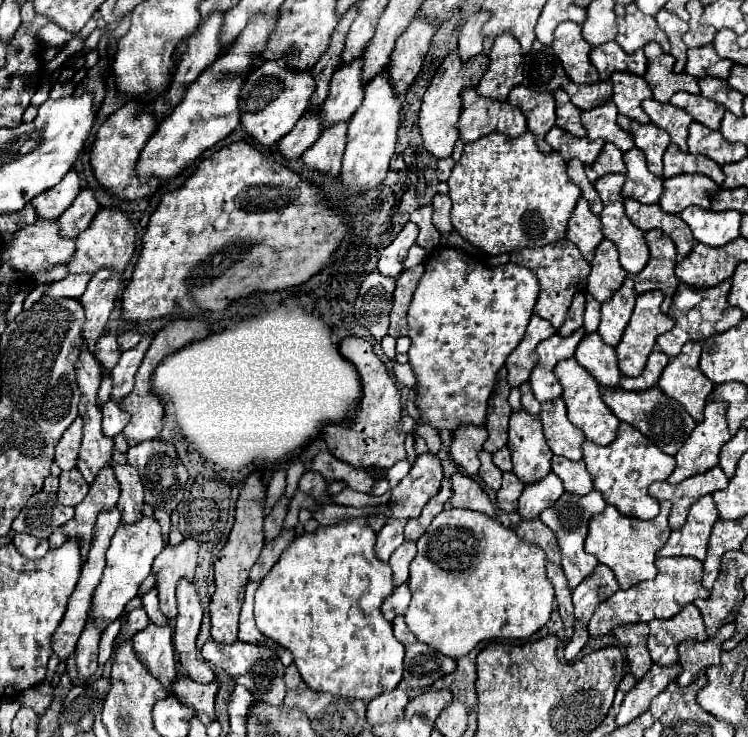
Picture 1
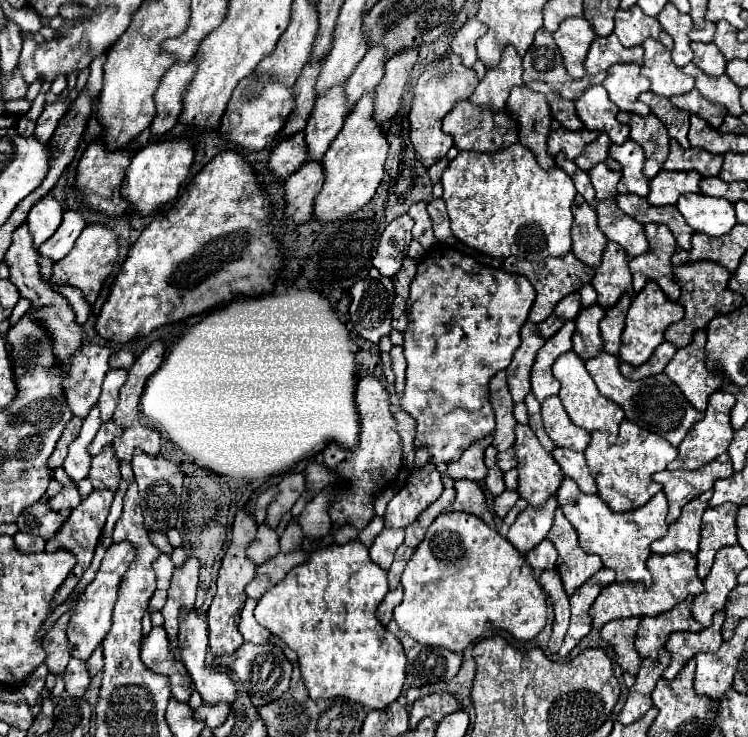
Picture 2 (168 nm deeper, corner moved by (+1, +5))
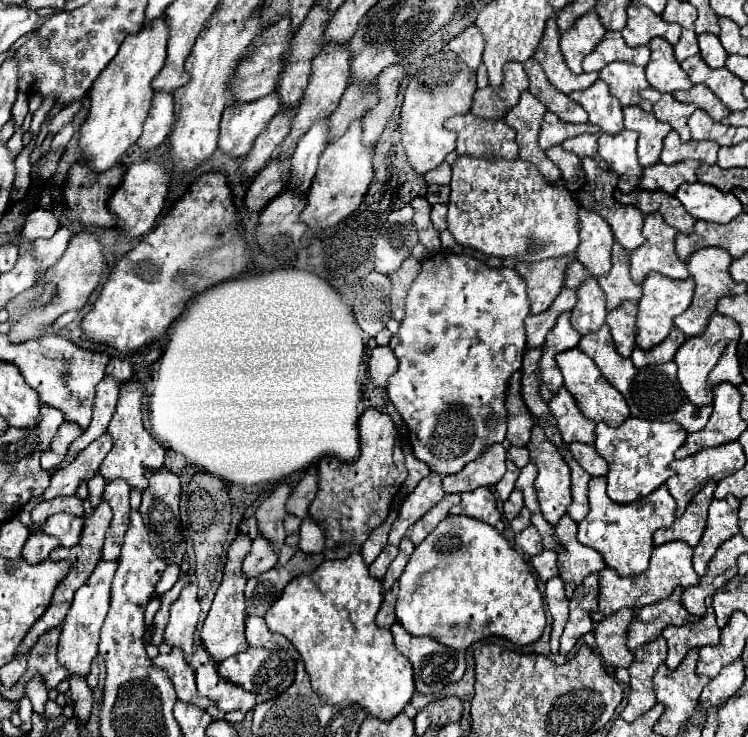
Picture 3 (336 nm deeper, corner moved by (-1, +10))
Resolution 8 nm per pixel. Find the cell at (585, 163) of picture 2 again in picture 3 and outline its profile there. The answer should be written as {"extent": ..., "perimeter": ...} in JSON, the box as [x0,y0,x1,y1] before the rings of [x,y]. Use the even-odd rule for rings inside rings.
{"extent":[561,134,607,168],"perimeter":[[[581,134],[581,136],[565,140],[561,146],[565,150],[577,154],[579,158],[585,158],[585,156],[593,158],[599,164],[599,168],[607,168],[607,162],[603,162],[603,158],[597,152],[597,138],[599,138],[599,134]]]}

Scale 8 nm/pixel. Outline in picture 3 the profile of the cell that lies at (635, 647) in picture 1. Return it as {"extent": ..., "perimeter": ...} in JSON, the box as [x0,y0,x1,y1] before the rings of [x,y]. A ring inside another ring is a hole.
{"extent":[595,608,633,668],"perimeter":[[[623,608],[605,620],[595,624],[595,640],[599,654],[607,666],[613,668],[629,668],[633,662],[633,654],[627,648],[627,628],[631,624],[633,610]]]}

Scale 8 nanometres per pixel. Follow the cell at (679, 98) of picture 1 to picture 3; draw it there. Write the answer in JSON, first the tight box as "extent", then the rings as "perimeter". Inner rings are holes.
{"extent":[673,84,731,122],"perimeter":[[[693,84],[693,88],[673,92],[673,96],[675,96],[679,102],[695,104],[697,108],[705,110],[715,122],[719,122],[721,118],[725,118],[725,116],[731,114],[731,110],[729,110],[705,84]]]}

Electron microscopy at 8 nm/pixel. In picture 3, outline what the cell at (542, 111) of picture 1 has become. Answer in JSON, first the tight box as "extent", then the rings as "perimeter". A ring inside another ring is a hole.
{"extent":[503,92,559,184],"perimeter":[[[523,92],[517,106],[511,108],[511,112],[507,112],[503,122],[507,122],[517,132],[519,158],[535,164],[541,176],[545,178],[545,182],[555,184],[559,182],[559,168],[555,168],[555,164],[547,160],[545,152],[539,148],[537,142],[545,110],[547,108],[535,96],[531,96],[531,92]]]}

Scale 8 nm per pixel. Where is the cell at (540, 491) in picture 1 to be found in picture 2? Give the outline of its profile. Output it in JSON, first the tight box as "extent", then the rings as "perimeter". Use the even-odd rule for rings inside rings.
{"extent":[507,497,557,553],"perimeter":[[[549,497],[545,501],[545,505],[541,507],[533,507],[529,505],[527,509],[523,509],[517,517],[517,521],[511,525],[507,539],[521,551],[527,553],[533,545],[537,545],[537,541],[543,541],[553,525],[555,519],[555,511],[557,511],[557,497]]]}

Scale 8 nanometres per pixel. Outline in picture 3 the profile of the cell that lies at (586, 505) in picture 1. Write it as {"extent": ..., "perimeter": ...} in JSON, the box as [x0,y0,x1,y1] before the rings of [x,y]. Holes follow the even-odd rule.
{"extent":[553,516,605,598],"perimeter":[[[563,516],[559,526],[553,526],[553,528],[555,528],[555,536],[561,540],[561,544],[565,548],[559,554],[561,580],[565,582],[567,598],[573,598],[575,588],[589,574],[601,572],[605,568],[605,560],[597,550],[593,550],[589,546],[583,546],[577,540],[577,522],[573,522],[569,516]]]}

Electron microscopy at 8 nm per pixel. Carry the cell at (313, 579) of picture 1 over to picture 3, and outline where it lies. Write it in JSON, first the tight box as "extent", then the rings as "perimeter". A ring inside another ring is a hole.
{"extent":[265,554,415,720],"perimeter":[[[351,554],[345,560],[325,560],[325,564],[309,576],[297,576],[291,580],[283,596],[277,598],[271,610],[265,614],[265,622],[271,632],[285,636],[297,648],[311,678],[311,686],[325,704],[335,706],[349,700],[365,708],[367,714],[377,720],[393,720],[405,708],[405,704],[411,702],[415,684],[411,662],[397,652],[391,632],[375,624],[375,614],[381,602],[383,584],[369,574],[361,554]]]}

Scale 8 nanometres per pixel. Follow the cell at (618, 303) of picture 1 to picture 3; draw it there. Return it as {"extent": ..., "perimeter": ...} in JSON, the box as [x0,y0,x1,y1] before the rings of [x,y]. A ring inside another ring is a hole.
{"extent":[607,302,637,358],"perimeter":[[[625,302],[617,310],[607,314],[607,324],[611,328],[615,348],[623,358],[631,358],[635,348],[635,318],[637,318],[637,304]]]}

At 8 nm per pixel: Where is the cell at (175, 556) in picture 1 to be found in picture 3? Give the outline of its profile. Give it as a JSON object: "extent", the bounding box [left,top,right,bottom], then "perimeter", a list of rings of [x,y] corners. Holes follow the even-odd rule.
{"extent":[165,582,201,662],"perimeter":[[[191,582],[181,590],[177,602],[171,606],[169,624],[165,630],[165,642],[181,648],[187,662],[193,656],[199,612],[201,612],[201,608],[199,608],[199,600],[197,600],[197,582]]]}

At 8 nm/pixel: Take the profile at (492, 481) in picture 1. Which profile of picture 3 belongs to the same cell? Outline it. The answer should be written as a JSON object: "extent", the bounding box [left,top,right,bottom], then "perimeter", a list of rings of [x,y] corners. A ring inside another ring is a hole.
{"extent":[495,460,519,500],"perimeter":[[[507,460],[507,472],[505,472],[505,476],[499,480],[499,484],[495,486],[495,490],[497,490],[499,496],[501,496],[501,500],[507,500],[507,498],[509,498],[509,494],[511,494],[513,488],[515,488],[517,476],[519,476],[519,468],[517,468],[513,462]]]}

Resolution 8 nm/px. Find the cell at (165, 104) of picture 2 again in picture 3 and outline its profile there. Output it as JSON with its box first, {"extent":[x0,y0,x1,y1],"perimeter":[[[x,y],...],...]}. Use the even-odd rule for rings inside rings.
{"extent":[137,92,175,152],"perimeter":[[[155,92],[149,116],[143,124],[143,134],[137,140],[141,152],[155,150],[169,136],[173,124],[175,124],[173,96],[167,92]]]}

